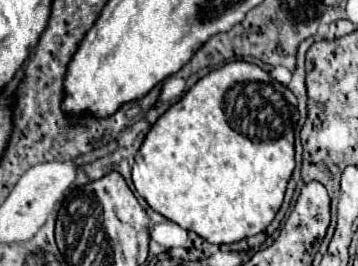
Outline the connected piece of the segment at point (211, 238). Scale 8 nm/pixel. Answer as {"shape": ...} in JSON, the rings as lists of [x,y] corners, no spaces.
{"shape":[[[229,61],[225,65],[221,65],[219,69],[209,71],[205,77],[201,77],[177,103],[173,103],[149,129],[149,133],[145,135],[143,145],[139,147],[137,155],[135,155],[135,165],[133,165],[133,185],[135,191],[147,201],[147,205],[161,213],[163,217],[167,217],[169,221],[177,223],[179,227],[197,233],[199,237],[203,237],[209,243],[235,243],[241,241],[245,237],[257,235],[261,231],[265,231],[269,227],[269,223],[273,221],[273,217],[277,215],[281,203],[283,203],[283,195],[287,189],[287,183],[291,179],[291,173],[295,169],[295,159],[293,159],[293,145],[295,145],[295,121],[293,121],[293,113],[297,113],[297,97],[279,81],[275,81],[267,71],[263,71],[259,65],[255,63],[247,63],[247,61]]]}

